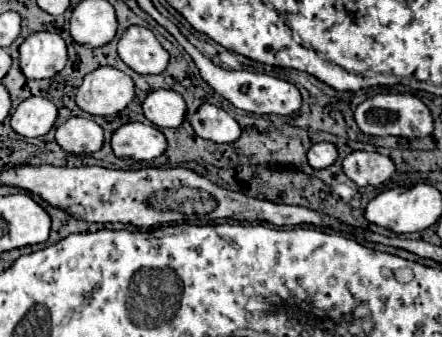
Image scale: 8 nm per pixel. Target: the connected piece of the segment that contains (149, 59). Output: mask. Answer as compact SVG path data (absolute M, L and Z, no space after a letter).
M129 26L117 44L119 58L137 74L161 74L167 68L169 54L157 42L151 30Z

